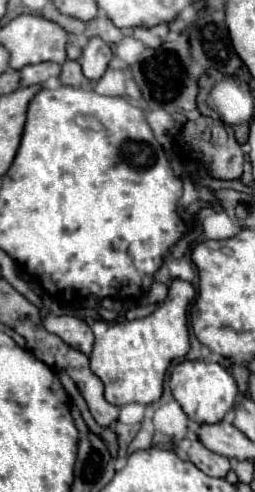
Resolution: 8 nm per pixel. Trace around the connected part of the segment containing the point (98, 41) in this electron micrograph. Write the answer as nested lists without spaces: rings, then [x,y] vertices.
[[[90,38],[82,48],[78,64],[82,66],[82,72],[88,80],[98,80],[106,72],[110,60],[112,60],[112,48],[102,38]]]

